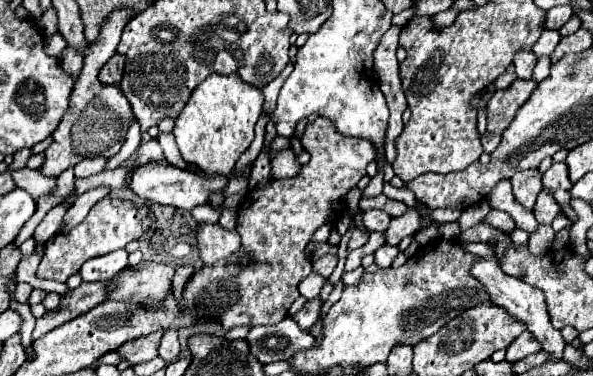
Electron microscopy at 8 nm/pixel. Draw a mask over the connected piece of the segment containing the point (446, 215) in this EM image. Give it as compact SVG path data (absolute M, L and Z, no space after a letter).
M444 208L444 210L428 210L430 216L436 220L436 222L456 222L462 214L462 210L452 210L452 208Z

